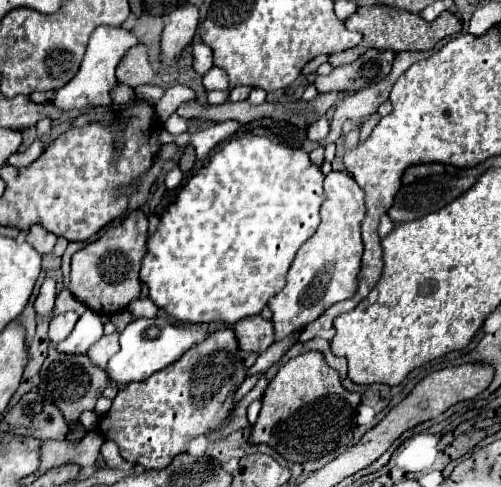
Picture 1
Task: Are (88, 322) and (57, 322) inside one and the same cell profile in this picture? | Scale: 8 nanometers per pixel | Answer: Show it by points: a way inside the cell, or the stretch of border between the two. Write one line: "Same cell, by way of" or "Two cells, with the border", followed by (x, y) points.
Two cells, with the border (53, 345), (60, 343), (61, 341), (64, 341), (73, 332), (73, 329), (75, 328), (75, 325), (77, 324), (77, 321), (79, 320), (80, 316)

